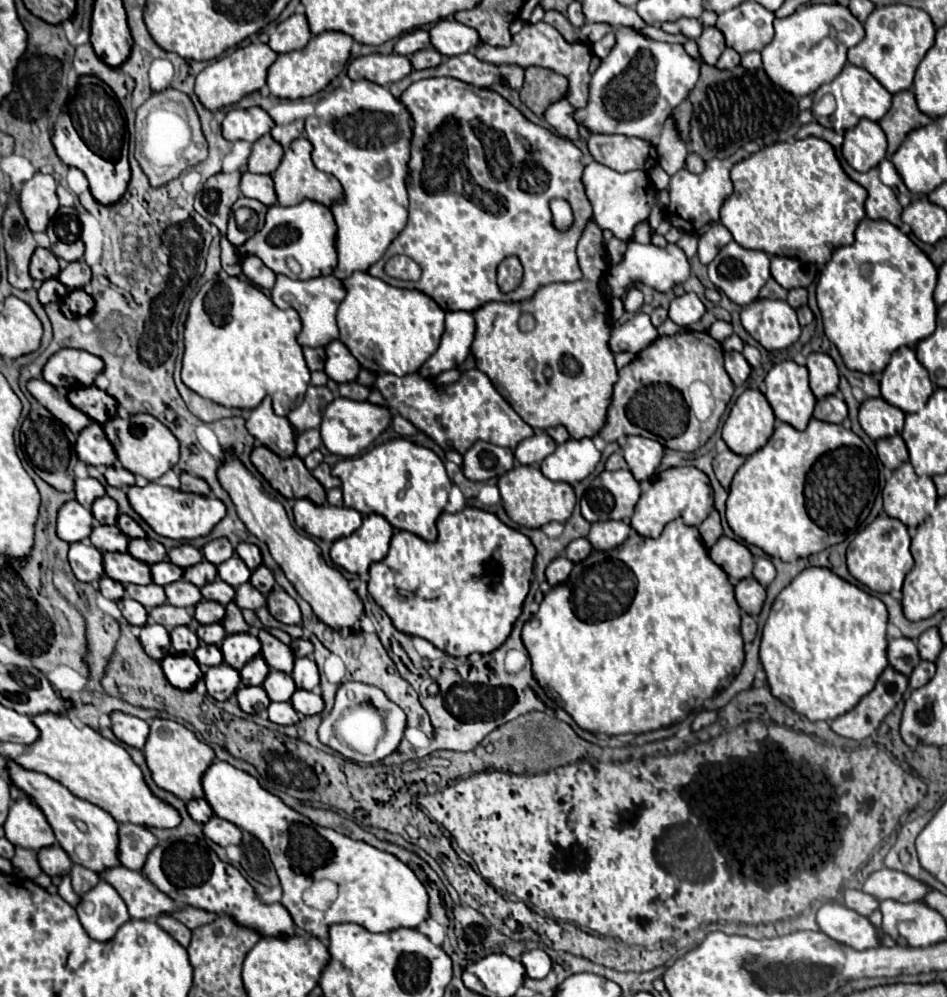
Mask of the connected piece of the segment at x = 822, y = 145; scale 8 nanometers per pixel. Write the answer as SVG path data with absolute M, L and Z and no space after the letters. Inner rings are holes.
M808 136L792 144L776 142L758 150L746 160L734 164L732 182L734 192L722 204L720 222L732 232L734 240L742 248L762 250L770 256L790 256L824 268L828 258L832 258L834 248L854 242L854 230L858 222L866 218L864 202L868 198L868 192L858 182L852 182L846 176L832 144L816 136Z

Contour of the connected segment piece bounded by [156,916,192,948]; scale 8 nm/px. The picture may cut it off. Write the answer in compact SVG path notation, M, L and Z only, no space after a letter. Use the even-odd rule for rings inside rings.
M160 916L160 918L156 918L156 922L172 936L172 938L176 938L184 948L190 944L190 938L192 938L192 930L188 930L184 924L180 924L178 920L174 920L174 918L170 918L170 916Z

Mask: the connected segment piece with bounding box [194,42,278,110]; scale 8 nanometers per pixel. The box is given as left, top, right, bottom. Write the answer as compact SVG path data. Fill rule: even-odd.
M264 42L258 44L248 44L244 48L234 50L232 54L218 58L216 62L212 62L210 66L206 66L198 76L196 76L196 94L200 98L200 102L208 108L208 110L220 110L222 106L228 104L236 104L242 96L256 92L260 88L266 86L266 76L268 76L268 68L274 64L274 60L278 58L278 54Z

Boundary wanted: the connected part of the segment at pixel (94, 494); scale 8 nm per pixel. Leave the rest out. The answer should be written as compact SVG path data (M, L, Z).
M86 478L86 480L76 480L74 484L74 492L76 492L76 500L84 506L84 508L92 508L92 502L96 498L102 498L106 494L104 486L94 480L94 478Z

